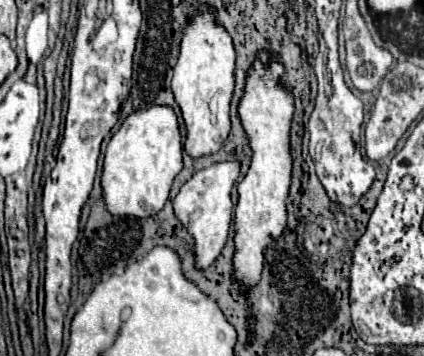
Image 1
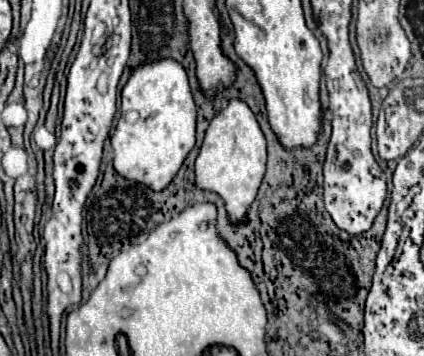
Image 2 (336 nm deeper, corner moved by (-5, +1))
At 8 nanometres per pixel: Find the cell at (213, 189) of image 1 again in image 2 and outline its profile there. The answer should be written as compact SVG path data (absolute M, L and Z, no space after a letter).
M231 98L227 106L213 116L205 132L205 140L195 160L197 186L217 192L225 200L231 222L241 222L247 208L257 196L259 184L265 174L265 160L265 136L257 124L255 114L241 98Z

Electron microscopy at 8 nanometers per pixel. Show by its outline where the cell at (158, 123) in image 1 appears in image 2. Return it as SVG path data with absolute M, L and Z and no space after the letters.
M173 58L141 64L123 86L121 100L121 118L111 138L115 170L123 178L145 184L151 190L163 190L195 146L195 102L187 72Z

